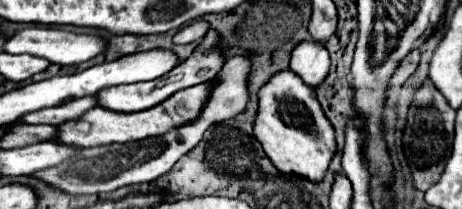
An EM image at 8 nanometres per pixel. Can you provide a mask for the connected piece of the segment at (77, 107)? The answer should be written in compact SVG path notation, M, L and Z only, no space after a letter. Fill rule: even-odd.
M96 96L76 98L74 102L66 102L62 106L44 108L44 110L26 114L26 116L22 116L22 122L24 124L52 124L52 126L60 126L64 122L70 122L74 118L80 118L82 114L86 114L88 110L92 110L94 106L98 106Z

